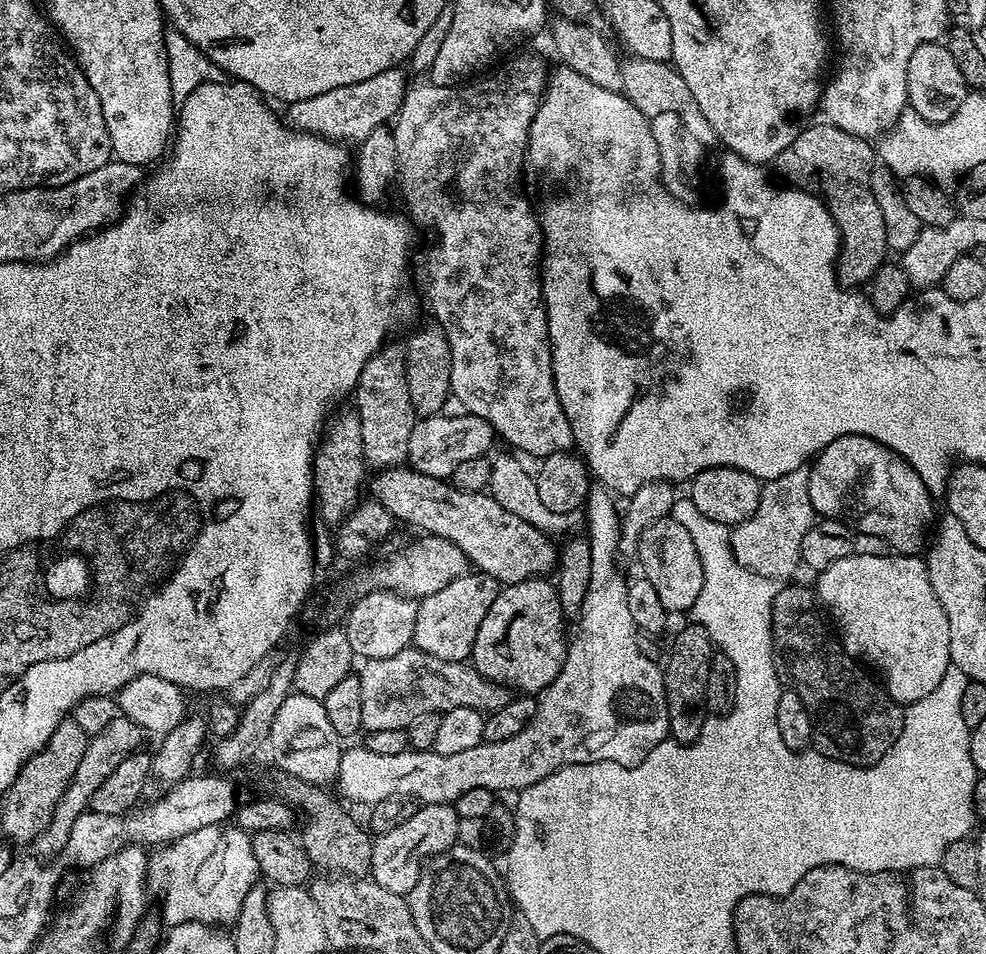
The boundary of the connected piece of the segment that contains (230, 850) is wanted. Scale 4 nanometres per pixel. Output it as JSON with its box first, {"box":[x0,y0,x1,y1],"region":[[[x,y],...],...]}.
{"box":[147,823,258,926],"region":[[[227,823],[206,826],[202,830],[194,830],[194,834],[171,841],[159,849],[160,856],[151,857],[147,883],[164,895],[162,920],[165,925],[198,922],[232,926],[236,922],[246,894],[258,884],[252,836],[247,831],[240,836],[243,830]]]}

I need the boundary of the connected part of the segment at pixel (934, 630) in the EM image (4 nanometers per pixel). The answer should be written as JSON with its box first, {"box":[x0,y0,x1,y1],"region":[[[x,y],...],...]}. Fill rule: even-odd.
{"box":[814,554,952,706],"region":[[[853,554],[842,558],[842,562],[834,562],[834,566],[815,577],[814,591],[830,616],[832,611],[831,619],[834,624],[836,619],[838,632],[840,627],[839,635],[842,637],[844,651],[865,665],[873,664],[880,671],[879,679],[889,698],[901,706],[907,706],[918,702],[918,698],[926,698],[926,694],[930,694],[930,690],[942,682],[942,674],[946,674],[952,664],[950,622],[946,622],[946,610],[942,610],[938,594],[934,594],[934,586],[930,586],[927,563],[919,555],[887,555]]]}

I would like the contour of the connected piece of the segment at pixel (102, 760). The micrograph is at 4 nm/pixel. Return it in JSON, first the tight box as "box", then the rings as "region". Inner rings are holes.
{"box":[30,714,146,857],"region":[[[116,714],[109,719],[108,724],[100,733],[89,739],[85,754],[82,755],[82,762],[74,770],[73,780],[66,786],[65,793],[62,794],[61,800],[57,803],[53,820],[30,844],[31,850],[37,852],[33,852],[37,857],[59,857],[63,853],[66,842],[70,838],[70,830],[74,830],[74,822],[82,813],[89,811],[94,790],[98,790],[98,786],[102,786],[102,782],[106,782],[106,778],[110,778],[110,774],[114,770],[114,766],[118,766],[118,762],[131,756],[143,745],[140,743],[143,742],[144,738],[146,738],[144,729],[128,716]]]}

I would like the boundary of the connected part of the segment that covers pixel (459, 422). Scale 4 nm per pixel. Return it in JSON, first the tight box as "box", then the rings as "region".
{"box":[407,416,494,481],"region":[[[436,416],[417,419],[416,428],[410,436],[407,463],[422,474],[432,475],[436,479],[447,481],[458,470],[462,462],[469,458],[485,455],[494,440],[494,431],[488,423],[477,416]]]}

